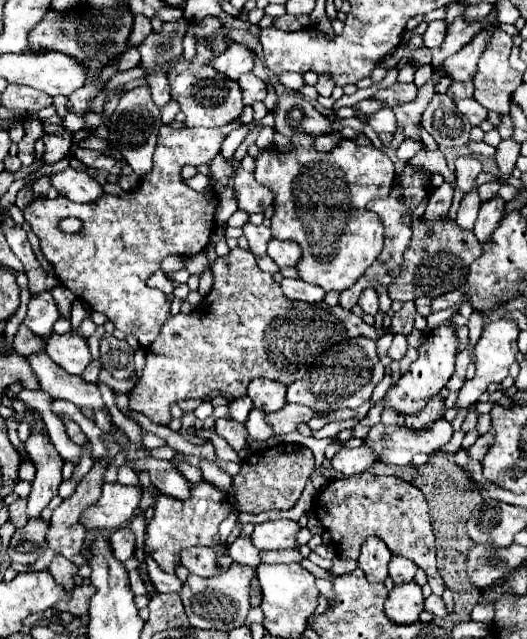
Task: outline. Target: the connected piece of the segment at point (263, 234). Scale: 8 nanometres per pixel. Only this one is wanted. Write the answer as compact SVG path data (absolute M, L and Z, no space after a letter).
M246 222L246 224L242 226L242 230L244 230L246 240L250 242L250 250L252 250L256 256L266 254L266 244L268 244L268 240L272 238L270 228L264 226L264 224L256 226L256 224L252 224L252 222Z

